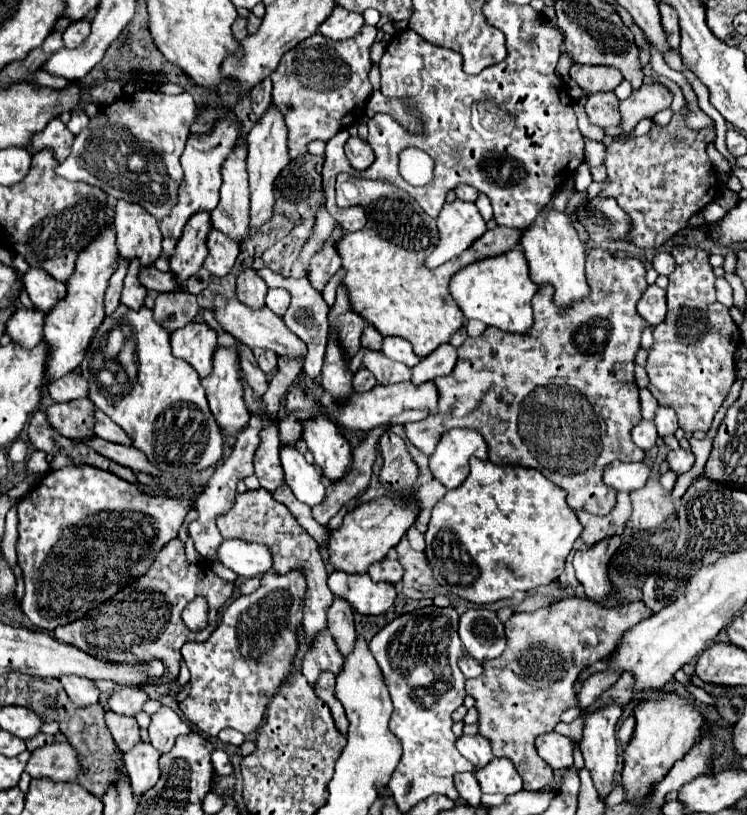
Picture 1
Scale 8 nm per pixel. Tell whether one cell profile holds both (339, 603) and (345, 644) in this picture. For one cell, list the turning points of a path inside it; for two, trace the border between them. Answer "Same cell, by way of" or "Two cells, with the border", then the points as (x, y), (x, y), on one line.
Same cell, by way of (333, 615)

